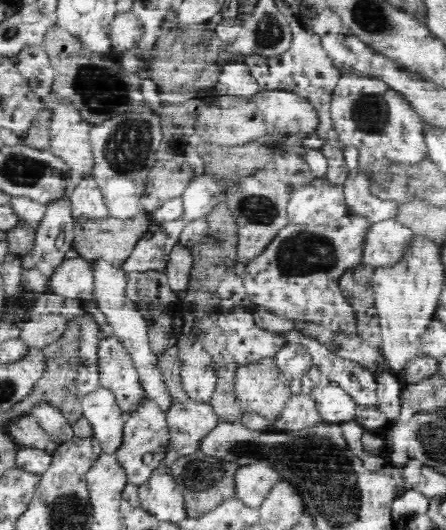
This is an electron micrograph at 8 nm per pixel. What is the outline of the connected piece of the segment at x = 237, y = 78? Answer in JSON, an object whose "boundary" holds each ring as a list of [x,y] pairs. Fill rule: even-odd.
{"boundary":[[[227,61],[215,83],[215,95],[229,97],[243,97],[251,99],[260,87],[254,81],[249,69],[245,67],[244,62]]]}

